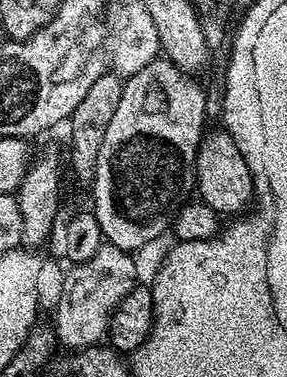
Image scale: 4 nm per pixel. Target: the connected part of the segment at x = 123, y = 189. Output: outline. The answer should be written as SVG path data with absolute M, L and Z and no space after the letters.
M166 58L150 60L144 68L137 70L137 74L123 80L121 102L117 102L109 130L105 130L105 142L101 142L101 154L97 154L97 170L89 191L90 207L100 224L102 239L126 252L138 253L138 248L168 231L177 208L175 199L179 196L183 175L186 172L188 175L195 163L195 151L205 134L203 111L207 108L207 100L191 80L194 79L188 73Z

